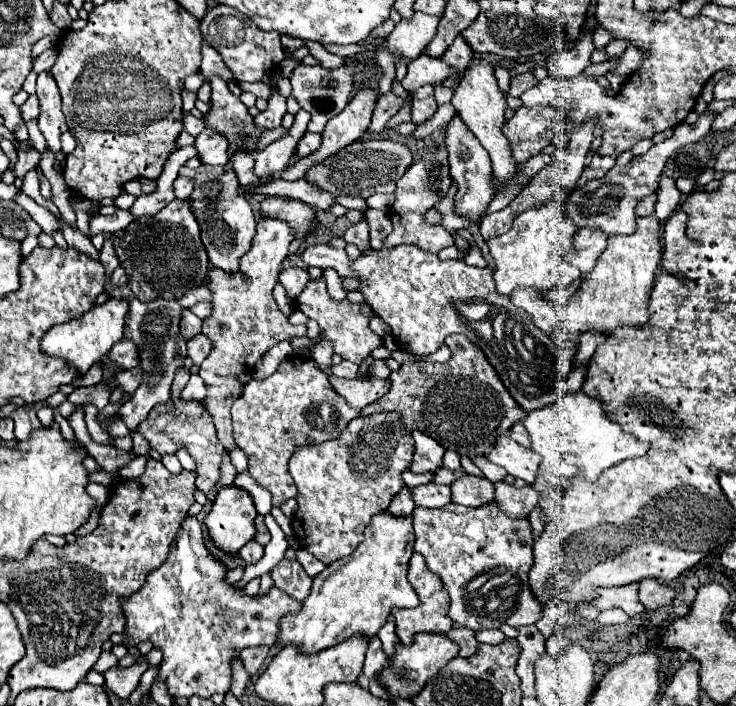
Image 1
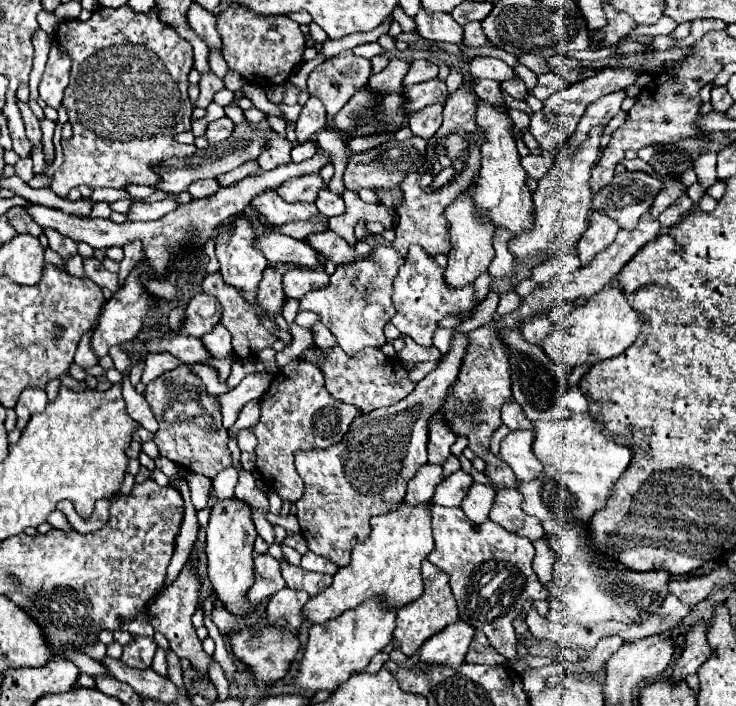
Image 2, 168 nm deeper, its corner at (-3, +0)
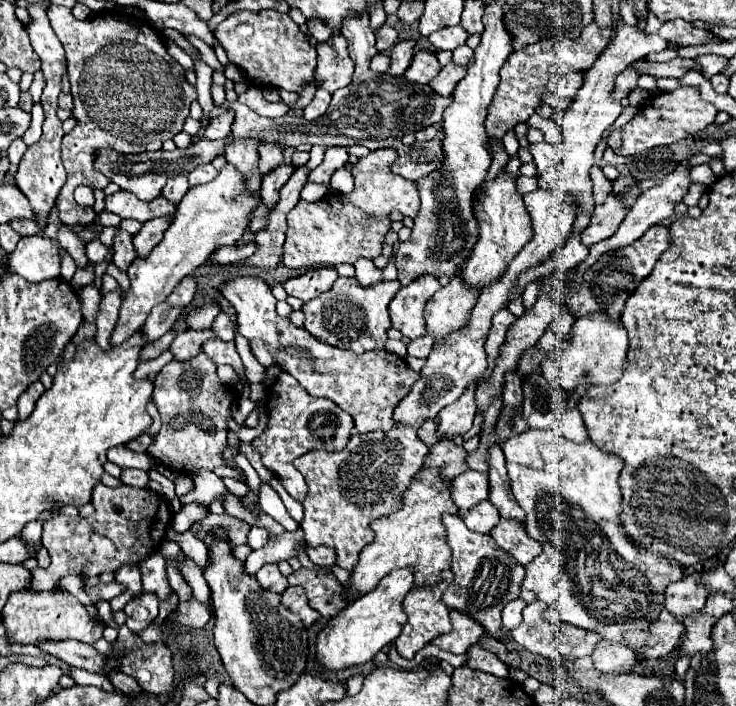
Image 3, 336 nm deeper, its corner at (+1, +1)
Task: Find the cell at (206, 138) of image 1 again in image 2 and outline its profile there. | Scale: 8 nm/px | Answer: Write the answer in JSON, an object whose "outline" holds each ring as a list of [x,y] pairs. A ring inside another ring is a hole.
{"outline":[[[222,116],[220,120],[214,120],[208,124],[206,128],[206,138],[210,144],[216,144],[216,142],[222,142],[222,140],[228,140],[234,132],[234,124],[228,116]]]}

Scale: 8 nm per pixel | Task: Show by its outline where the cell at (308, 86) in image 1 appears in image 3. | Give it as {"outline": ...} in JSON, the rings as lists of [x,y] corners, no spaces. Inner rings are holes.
{"outline":[[[332,35],[324,43],[316,43],[318,67],[316,81],[322,89],[334,93],[340,87],[346,87],[352,81],[355,65],[348,57],[348,41],[344,35]]]}

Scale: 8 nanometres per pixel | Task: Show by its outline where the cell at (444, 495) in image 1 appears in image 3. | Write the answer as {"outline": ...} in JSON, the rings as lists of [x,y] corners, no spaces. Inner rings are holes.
{"outline":[[[470,469],[452,481],[452,497],[460,511],[468,511],[476,503],[488,499],[488,491],[490,491],[488,473]]]}

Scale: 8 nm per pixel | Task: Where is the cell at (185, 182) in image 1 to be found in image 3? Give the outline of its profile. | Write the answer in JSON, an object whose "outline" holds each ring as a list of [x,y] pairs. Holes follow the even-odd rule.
{"outline":[[[206,163],[206,165],[198,165],[194,171],[190,171],[190,175],[188,175],[188,179],[190,179],[190,187],[194,187],[194,185],[202,185],[202,183],[208,183],[208,181],[212,181],[214,177],[216,177],[216,169],[214,169],[214,165],[212,163]]]}

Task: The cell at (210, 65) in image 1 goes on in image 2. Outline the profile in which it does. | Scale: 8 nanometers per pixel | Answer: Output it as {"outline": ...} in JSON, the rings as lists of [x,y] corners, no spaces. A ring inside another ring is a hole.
{"outline":[[[192,4],[188,10],[188,22],[192,26],[194,32],[198,32],[198,36],[202,36],[202,40],[206,42],[206,46],[210,50],[218,50],[222,48],[222,40],[216,32],[216,16],[210,12],[204,12],[204,8]]]}

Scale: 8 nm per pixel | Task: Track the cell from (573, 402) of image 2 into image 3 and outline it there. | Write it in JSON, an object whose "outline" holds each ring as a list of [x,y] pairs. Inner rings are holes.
{"outline":[[[574,407],[574,409],[568,409],[560,419],[558,419],[558,429],[564,433],[566,439],[574,441],[574,443],[584,443],[588,441],[588,433],[586,433],[586,425],[584,425],[584,419],[580,415],[580,411]]]}

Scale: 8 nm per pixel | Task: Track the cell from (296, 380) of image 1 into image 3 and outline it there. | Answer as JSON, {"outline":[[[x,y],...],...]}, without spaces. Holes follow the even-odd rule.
{"outline":[[[280,373],[274,385],[266,389],[266,411],[268,411],[270,423],[268,423],[268,429],[254,441],[254,447],[260,451],[262,463],[266,465],[266,469],[280,479],[284,489],[294,499],[304,501],[304,495],[306,495],[304,479],[296,471],[292,461],[316,449],[342,451],[354,433],[352,417],[346,411],[342,411],[336,403],[308,395],[304,387],[300,387],[300,383],[296,383],[296,379],[288,373]]]}

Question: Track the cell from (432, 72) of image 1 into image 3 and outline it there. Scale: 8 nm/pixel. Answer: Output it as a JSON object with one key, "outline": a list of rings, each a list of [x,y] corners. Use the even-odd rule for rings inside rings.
{"outline":[[[420,51],[414,55],[414,59],[404,75],[412,83],[428,83],[438,73],[440,73],[440,63],[438,63],[436,55],[428,53],[428,51]]]}

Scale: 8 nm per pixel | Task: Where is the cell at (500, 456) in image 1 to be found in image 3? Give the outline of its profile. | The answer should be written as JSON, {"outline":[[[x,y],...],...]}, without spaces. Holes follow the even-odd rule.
{"outline":[[[530,429],[522,435],[510,437],[502,443],[502,451],[508,463],[518,463],[530,469],[544,469],[544,459],[540,455],[540,443],[546,441],[546,431]]]}

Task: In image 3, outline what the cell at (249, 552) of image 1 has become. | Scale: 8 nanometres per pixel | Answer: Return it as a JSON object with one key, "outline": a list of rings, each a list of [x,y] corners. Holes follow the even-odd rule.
{"outline":[[[268,565],[268,567],[262,567],[258,573],[256,573],[256,579],[260,581],[260,585],[268,591],[274,591],[274,593],[282,593],[286,587],[288,587],[288,581],[286,577],[280,573],[278,565]]]}

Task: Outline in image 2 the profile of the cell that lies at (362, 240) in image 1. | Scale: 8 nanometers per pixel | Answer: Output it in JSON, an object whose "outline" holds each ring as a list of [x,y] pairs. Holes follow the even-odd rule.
{"outline":[[[374,244],[364,260],[356,260],[352,266],[338,266],[330,276],[330,284],[326,288],[306,294],[300,300],[300,312],[316,312],[320,316],[320,322],[332,330],[338,346],[348,356],[354,356],[368,346],[380,348],[386,342],[382,328],[394,316],[392,280],[398,272],[400,260],[402,256],[394,248]]]}

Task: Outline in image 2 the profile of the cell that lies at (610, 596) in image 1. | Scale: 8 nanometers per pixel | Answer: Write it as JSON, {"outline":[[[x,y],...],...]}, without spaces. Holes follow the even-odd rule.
{"outline":[[[590,412],[572,414],[566,420],[548,420],[534,424],[534,456],[544,466],[544,478],[536,478],[532,482],[518,482],[518,490],[524,496],[524,512],[540,518],[544,534],[552,550],[556,552],[554,564],[554,584],[550,588],[550,616],[558,618],[564,616],[566,620],[580,622],[580,624],[598,624],[608,620],[618,622],[640,622],[644,612],[654,612],[662,600],[668,596],[668,580],[670,574],[664,570],[656,572],[628,572],[620,568],[614,560],[606,558],[604,554],[596,554],[588,548],[584,532],[588,528],[590,516],[606,504],[606,496],[610,496],[612,484],[620,478],[620,474],[628,468],[634,450],[626,444],[618,444],[612,436],[606,436],[604,424],[596,420]]]}

